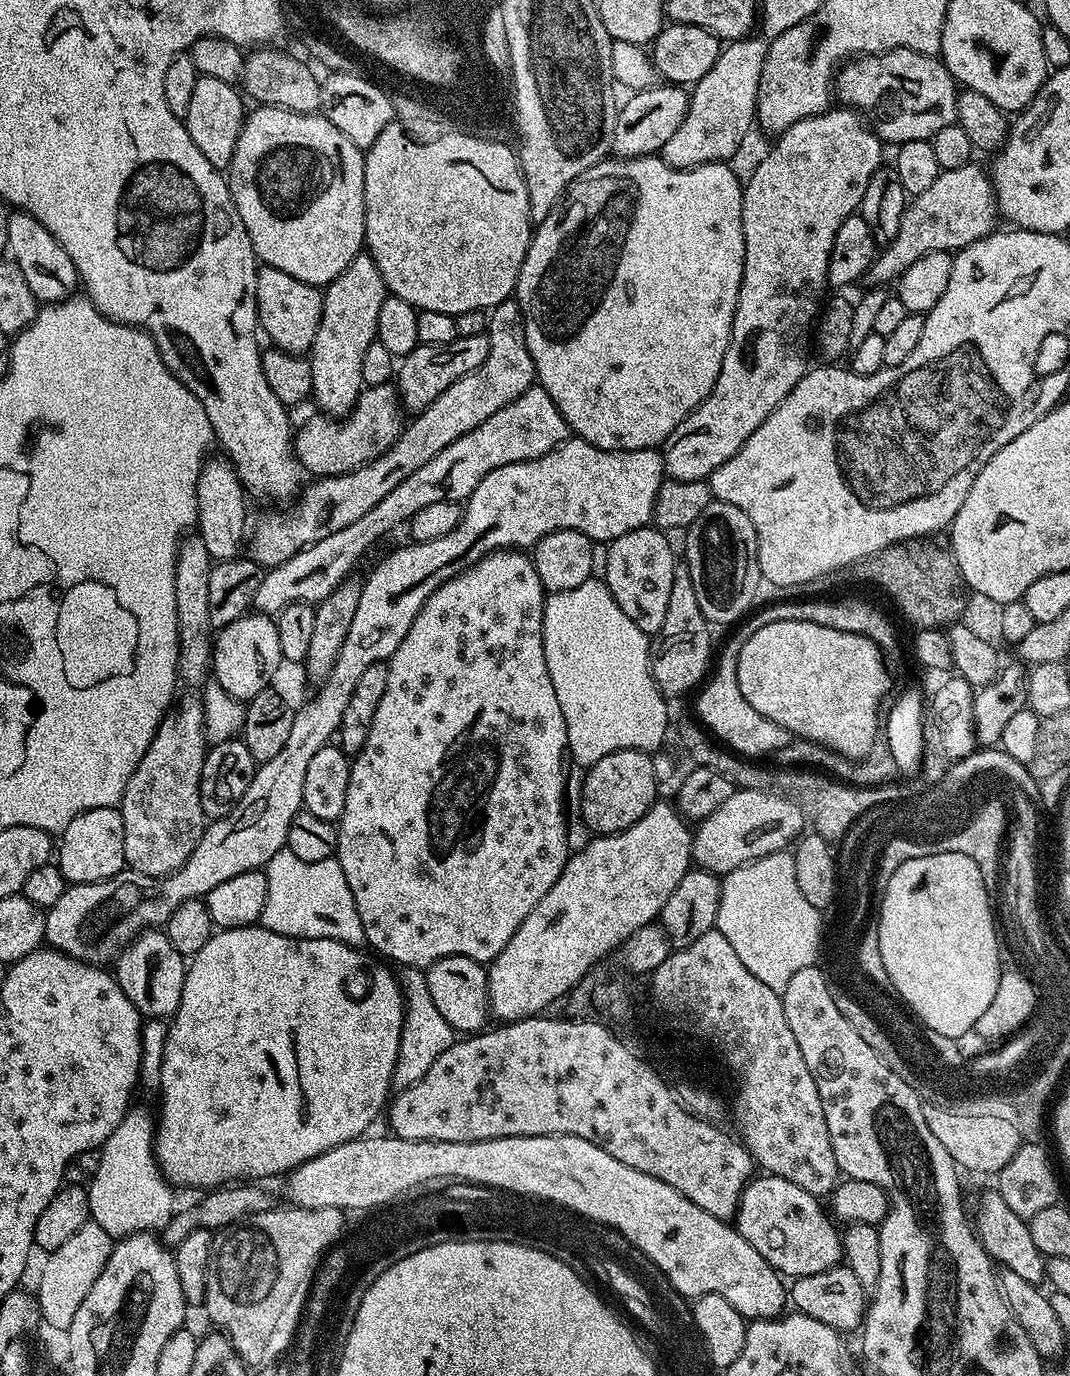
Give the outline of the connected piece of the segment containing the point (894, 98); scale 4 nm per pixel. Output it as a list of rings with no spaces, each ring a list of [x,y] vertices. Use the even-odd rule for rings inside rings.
[[[893,48],[883,54],[865,55],[852,63],[856,62],[857,64],[852,64],[849,68],[839,69],[838,92],[840,88],[841,98],[848,103],[845,105],[856,110],[876,108],[880,104],[880,121],[874,125],[874,131],[881,141],[893,140],[893,145],[896,146],[903,144],[905,140],[931,141],[932,137],[938,134],[938,130],[957,123],[958,84],[944,65],[943,59],[926,56],[913,48]]]

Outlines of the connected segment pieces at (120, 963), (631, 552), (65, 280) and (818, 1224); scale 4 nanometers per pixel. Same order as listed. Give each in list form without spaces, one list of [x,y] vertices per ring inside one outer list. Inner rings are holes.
[[[144,930],[140,935],[116,957],[114,975],[120,984],[120,989],[134,1002],[141,1017],[175,1016],[182,1002],[182,986],[186,971],[185,957],[170,942],[167,931]]]
[[[655,526],[635,528],[611,541],[607,545],[606,574],[603,578],[610,594],[622,606],[622,610],[630,617],[645,634],[655,634],[660,631],[662,622],[666,618],[666,605],[670,603],[670,590],[674,586],[674,578],[678,571],[676,556],[672,553],[672,544],[663,531]]]
[[[16,210],[9,215],[7,251],[11,259],[19,265],[30,290],[41,305],[60,304],[77,295],[76,284],[78,288],[81,279],[70,254],[66,254],[55,234],[29,212]]]
[[[760,1174],[749,1180],[740,1195],[734,1227],[781,1277],[822,1274],[822,1270],[830,1270],[841,1263],[844,1245],[833,1217],[825,1209],[824,1213],[820,1204],[821,1201],[802,1190],[802,1186],[794,1186],[794,1182],[781,1176]]]

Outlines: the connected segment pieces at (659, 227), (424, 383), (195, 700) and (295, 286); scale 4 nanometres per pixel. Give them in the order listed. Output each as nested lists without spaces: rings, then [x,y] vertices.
[[[656,154],[633,156],[619,162],[620,172],[613,176],[592,174],[569,184],[559,211],[539,221],[516,279],[514,298],[524,315],[526,346],[536,367],[536,380],[539,387],[550,394],[569,429],[595,448],[607,452],[637,452],[643,448],[659,449],[670,433],[704,402],[716,385],[722,370],[722,358],[732,337],[732,323],[744,273],[744,190],[742,180],[724,162],[698,164],[695,168],[674,168]]]
[[[481,334],[478,336],[457,336],[454,342],[449,344],[422,344],[416,345],[416,349],[409,356],[403,357],[400,364],[400,388],[398,384],[398,400],[412,411],[419,414],[429,404],[441,396],[447,388],[458,378],[462,378],[467,372],[472,372],[488,356],[488,337]]]
[[[199,695],[182,696],[165,715],[142,762],[130,774],[118,805],[124,823],[124,863],[143,876],[159,878],[177,872],[204,837],[200,779],[206,755],[206,713]]]
[[[264,266],[259,269],[256,283],[258,324],[263,335],[265,332],[272,339],[271,343],[282,351],[304,354],[311,349],[318,334],[323,305],[324,298],[319,287],[290,278],[290,274],[282,274],[282,270],[277,268]]]

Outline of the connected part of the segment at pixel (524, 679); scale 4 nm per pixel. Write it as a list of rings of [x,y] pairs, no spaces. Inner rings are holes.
[[[501,550],[492,552],[489,556],[483,556],[476,564],[464,569],[460,575],[440,587],[432,597],[424,603],[424,608],[414,618],[414,626],[406,634],[394,650],[392,659],[387,661],[388,678],[386,680],[386,694],[382,694],[382,702],[378,702],[378,710],[374,712],[374,722],[370,726],[370,734],[366,738],[364,749],[355,754],[351,761],[350,786],[346,790],[346,806],[338,821],[338,835],[336,837],[336,850],[334,858],[342,866],[342,874],[346,874],[346,882],[350,882],[350,894],[354,894],[354,906],[358,910],[358,918],[362,918],[364,938],[369,949],[377,948],[381,957],[387,958],[393,965],[400,964],[404,968],[419,968],[426,970],[434,962],[438,962],[447,956],[465,956],[471,960],[477,960],[482,965],[487,965],[502,950],[506,950],[506,942],[514,938],[518,926],[546,898],[550,886],[558,882],[558,878],[564,872],[564,867],[570,855],[568,848],[568,816],[564,813],[564,795],[568,792],[568,764],[570,765],[570,753],[568,750],[568,735],[566,734],[566,718],[562,714],[562,706],[558,706],[558,694],[554,694],[554,682],[550,678],[550,670],[546,666],[546,654],[544,653],[544,602],[546,593],[542,582],[538,578],[533,557],[520,550]]]

